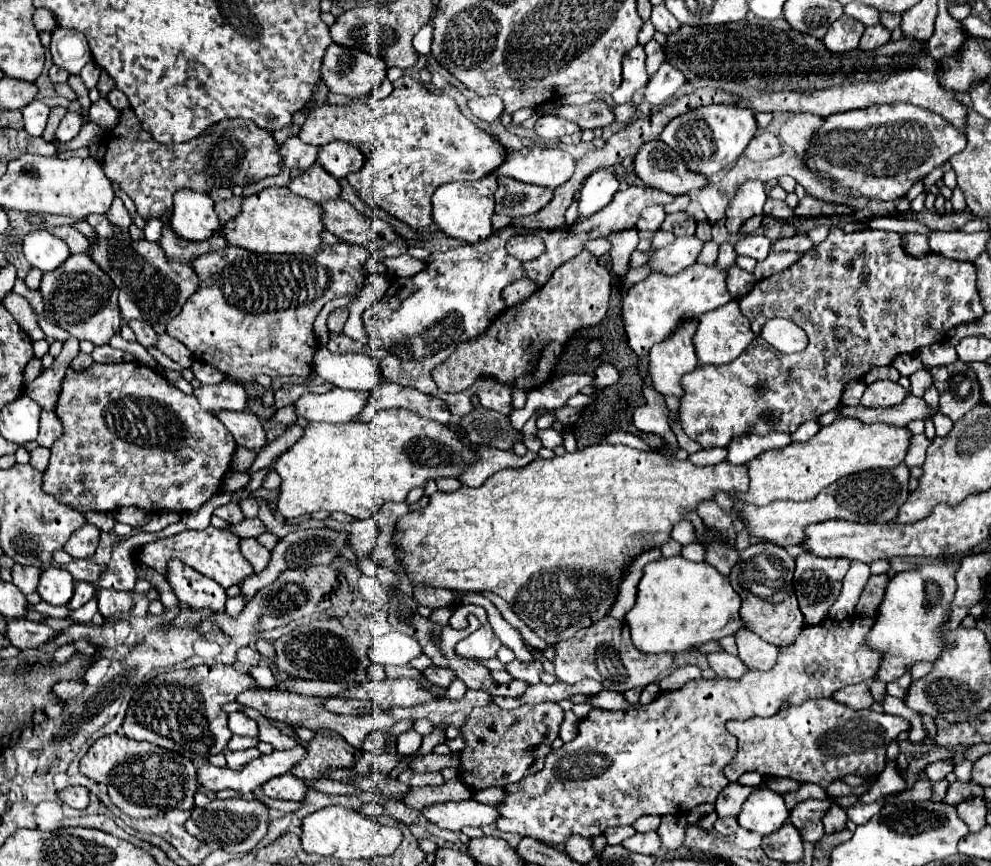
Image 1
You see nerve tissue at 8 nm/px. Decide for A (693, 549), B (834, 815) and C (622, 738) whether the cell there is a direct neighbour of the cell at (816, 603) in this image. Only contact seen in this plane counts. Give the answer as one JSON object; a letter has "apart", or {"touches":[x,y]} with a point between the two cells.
{"A":"apart","B":"apart","C":{"touches":[817,622]}}

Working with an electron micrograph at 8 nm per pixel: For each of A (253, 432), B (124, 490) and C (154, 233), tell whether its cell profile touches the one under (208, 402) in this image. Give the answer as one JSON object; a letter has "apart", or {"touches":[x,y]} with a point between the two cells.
{"A":{"touches":[228,410]},"B":{"touches":[200,404]},"C":"apart"}

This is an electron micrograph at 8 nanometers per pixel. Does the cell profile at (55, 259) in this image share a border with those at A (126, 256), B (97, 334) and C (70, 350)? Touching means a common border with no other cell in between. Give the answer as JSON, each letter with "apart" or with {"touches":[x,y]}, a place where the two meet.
{"A":"apart","B":{"touches":[59,266]},"C":"apart"}

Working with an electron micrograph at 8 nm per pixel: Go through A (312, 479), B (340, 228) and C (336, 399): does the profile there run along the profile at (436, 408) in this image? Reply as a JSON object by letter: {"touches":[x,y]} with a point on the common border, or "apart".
{"A":{"touches":[416,414]},"B":"apart","C":{"touches":[362,409]}}

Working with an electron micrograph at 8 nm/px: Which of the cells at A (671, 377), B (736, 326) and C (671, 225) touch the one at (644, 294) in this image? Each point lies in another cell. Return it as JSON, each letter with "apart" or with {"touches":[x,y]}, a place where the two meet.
{"A":{"touches":[663,340]},"B":{"touches":[715,308]},"C":"apart"}

